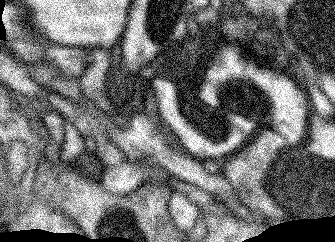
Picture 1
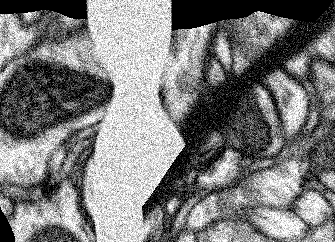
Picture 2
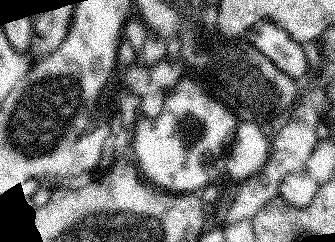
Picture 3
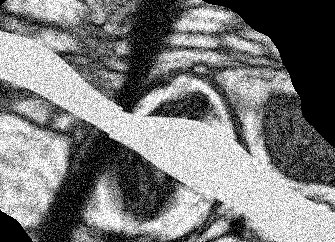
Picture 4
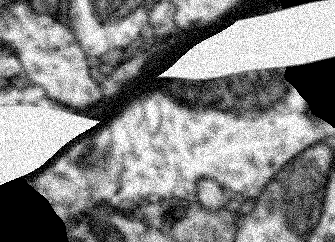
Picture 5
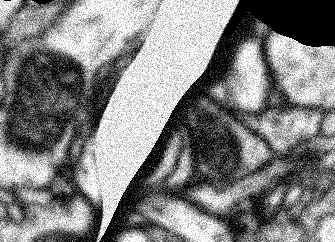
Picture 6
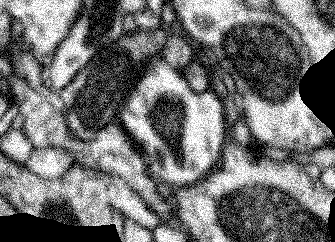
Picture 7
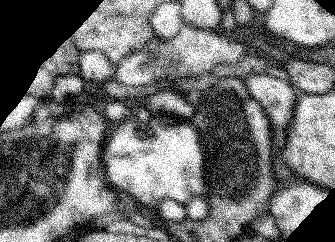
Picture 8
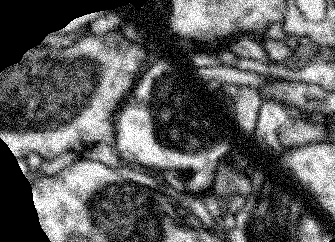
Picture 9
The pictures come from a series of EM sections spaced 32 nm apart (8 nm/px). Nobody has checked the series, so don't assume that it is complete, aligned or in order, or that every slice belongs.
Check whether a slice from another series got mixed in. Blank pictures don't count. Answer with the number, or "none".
5

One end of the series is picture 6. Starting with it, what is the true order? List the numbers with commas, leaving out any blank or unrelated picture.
6, 9, 1, 4, 7, 3, 2, 8

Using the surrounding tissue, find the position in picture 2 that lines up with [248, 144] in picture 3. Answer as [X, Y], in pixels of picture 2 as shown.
[228, 165]

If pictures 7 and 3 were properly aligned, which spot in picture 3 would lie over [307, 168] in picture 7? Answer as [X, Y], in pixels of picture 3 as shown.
[50, 196]

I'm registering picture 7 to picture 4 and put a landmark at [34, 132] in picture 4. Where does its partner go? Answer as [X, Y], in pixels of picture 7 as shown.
[5, 6]

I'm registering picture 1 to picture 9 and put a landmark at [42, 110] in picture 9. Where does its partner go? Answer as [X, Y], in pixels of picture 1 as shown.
[315, 174]

